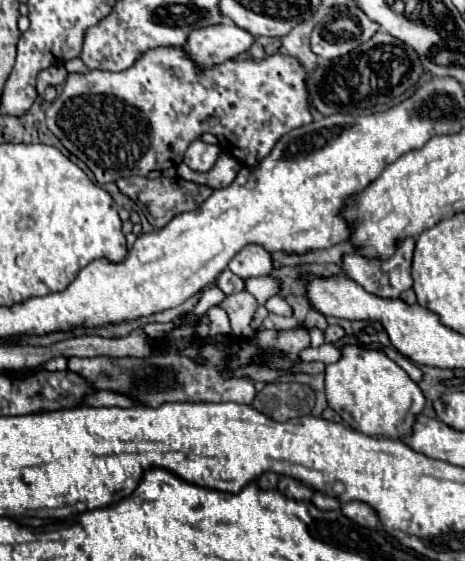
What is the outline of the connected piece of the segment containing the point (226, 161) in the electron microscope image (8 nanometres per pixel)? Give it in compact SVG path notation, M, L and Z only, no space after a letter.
M221 154L209 172L195 172L187 164L177 166L177 174L183 180L189 180L189 182L195 182L201 186L209 186L213 190L227 188L235 180L239 170L241 170L241 164L235 162L235 158L231 158L229 154Z

